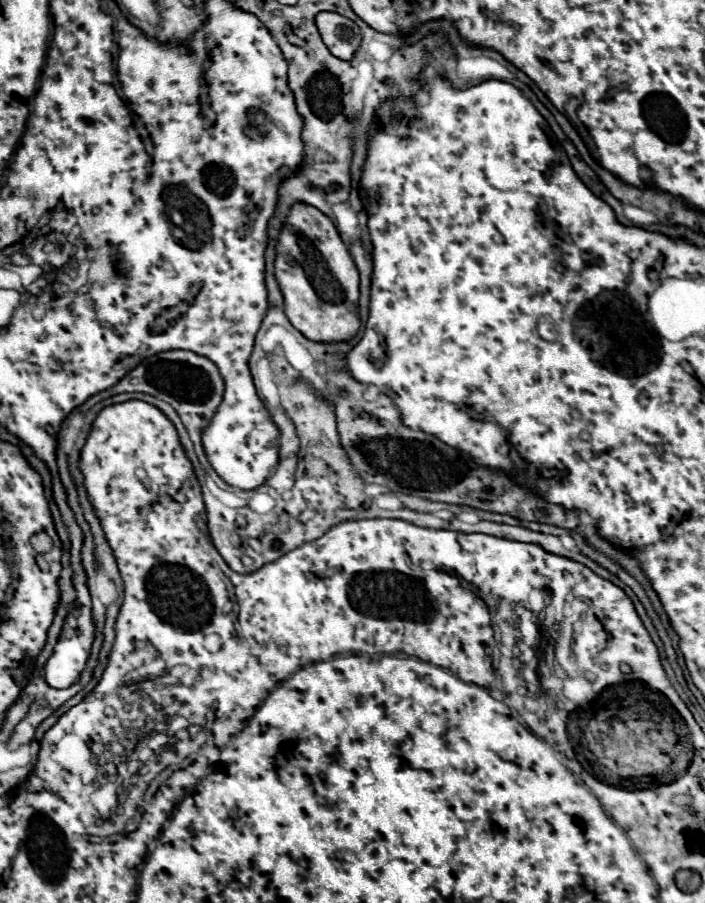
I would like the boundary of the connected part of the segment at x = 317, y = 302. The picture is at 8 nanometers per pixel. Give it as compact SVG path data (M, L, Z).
M294 203L280 229L274 257L274 275L284 295L290 323L312 341L348 341L360 327L358 269L336 225L320 209Z

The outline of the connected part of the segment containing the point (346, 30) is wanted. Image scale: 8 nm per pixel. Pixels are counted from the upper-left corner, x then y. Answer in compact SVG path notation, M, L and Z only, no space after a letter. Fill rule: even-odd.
M318 13L316 25L322 35L322 41L330 49L332 55L348 61L360 47L360 29L354 21L338 15L338 13Z

